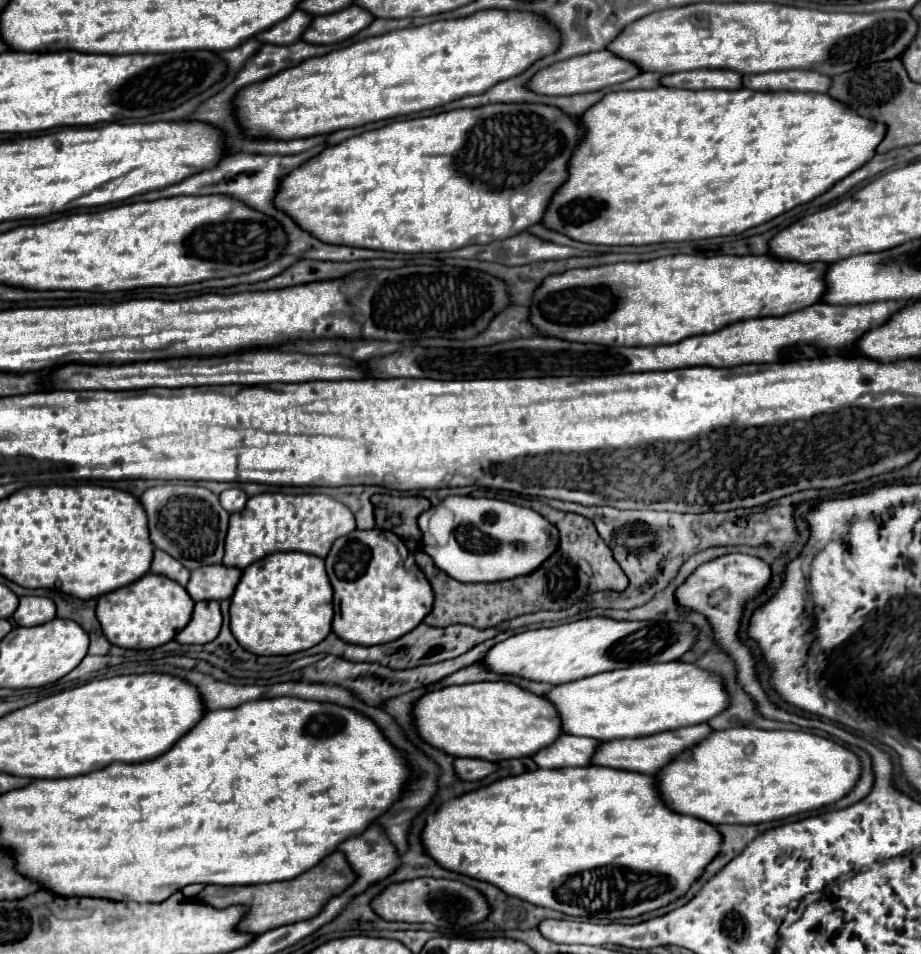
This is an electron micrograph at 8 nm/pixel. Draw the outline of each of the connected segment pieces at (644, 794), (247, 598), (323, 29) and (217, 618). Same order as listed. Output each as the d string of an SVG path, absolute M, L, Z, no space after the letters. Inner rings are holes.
M586 765L586 767L564 767L564 769L536 769L528 771L522 775L514 777L504 777L498 779L490 785L484 785L480 789L474 789L470 793L464 793L460 797L454 797L446 803L442 803L426 821L426 827L422 831L422 845L424 851L442 867L448 871L456 871L460 875L468 875L478 881L492 883L494 887L502 889L510 897L518 897L522 901L528 901L532 905L540 905L546 909L554 909L572 917L590 917L590 919L626 919L626 917L638 917L642 913L660 909L680 895L688 891L688 887L698 879L702 869L716 857L722 845L722 835L718 835L716 827L700 821L696 817L688 815L678 815L670 811L664 801L658 795L656 789L656 779L640 773L630 773L630 771L620 771L620 769L608 769L608 767L596 767L596 765Z
M272 553L250 567L244 569L242 579L234 591L232 605L230 605L230 629L236 641L254 655L292 655L298 651L306 651L332 631L332 585L328 581L324 559L308 553Z
M350 5L342 11L314 17L300 39L304 39L306 43L314 43L314 45L340 43L340 41L350 39L364 27L368 27L372 19L374 17L368 11L362 11L356 5Z
M200 601L194 607L190 623L176 635L176 641L182 645L206 645L214 641L222 627L222 613L216 601Z

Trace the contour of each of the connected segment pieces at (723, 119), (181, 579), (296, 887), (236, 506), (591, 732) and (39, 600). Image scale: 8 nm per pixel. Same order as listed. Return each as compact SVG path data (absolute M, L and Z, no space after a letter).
M642 89L642 91L614 91L604 95L596 105L586 109L580 115L580 125L584 125L584 137L576 145L572 159L568 161L568 179L564 185L556 189L550 199L550 205L542 217L542 225L558 231L580 243L596 243L596 245L654 245L666 241L696 241L724 235L738 235L750 227L762 225L796 205L808 203L814 197L826 193L834 183L862 167L872 159L874 149L880 139L884 139L884 127L880 123L868 123L868 119L860 119L860 115L852 115L844 111L840 103L828 99L828 95L820 93L756 93L750 89L736 91L686 91L686 89Z
M156 549L154 551L154 561L152 561L152 569L150 573L156 573L156 575L164 575L176 583L180 583L182 587L188 583L188 577L190 577L190 571L180 567L180 563L176 563L176 559L172 559L168 553Z
M340 851L330 853L324 857L316 867L310 871L290 879L290 881L280 881L280 883L266 883L266 885L248 885L248 887L220 887L220 885L206 885L198 901L204 905L210 905L214 909L226 909L230 905L244 905L248 907L248 913L240 919L236 929L240 933L250 933L250 935L260 935L268 929L276 929L280 925L312 919L314 915L320 913L320 907L324 907L326 899L332 895L338 895L344 891L352 881L354 881L354 871L346 863L344 855Z
M226 489L226 491L220 495L220 505L222 505L228 513L242 511L246 501L248 501L248 497L246 497L246 493L244 493L242 489Z
M680 661L636 665L598 673L592 677L582 677L564 685L556 685L548 693L544 693L544 699L552 701L554 709L560 713L564 733L598 741L620 737L646 737L660 731L698 725L712 719L712 715L718 715L728 705L728 693L724 691L724 685L720 683L720 679L716 679L716 675L710 675L708 671L700 671L700 667L696 665Z
M20 597L20 605L14 611L14 621L24 627L40 625L54 617L56 617L56 607L46 597Z

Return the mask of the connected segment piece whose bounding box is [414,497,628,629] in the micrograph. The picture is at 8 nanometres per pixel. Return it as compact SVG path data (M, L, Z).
M514 497L512 501L538 511L560 529L558 551L550 559L546 559L542 567L538 567L534 573L526 577L516 577L512 581L498 581L498 583L468 583L468 585L450 579L444 571L440 571L432 563L432 559L426 553L416 551L414 553L416 563L424 571L436 595L434 609L426 617L426 625L448 627L448 625L462 623L462 625L472 625L476 629L486 629L486 627L496 627L502 621L520 617L524 613L568 609L582 597L596 591L606 591L606 589L624 591L628 587L628 577L612 557L612 551L608 549L608 545L600 539L590 519L576 513L556 511L538 499L524 501L524 497Z

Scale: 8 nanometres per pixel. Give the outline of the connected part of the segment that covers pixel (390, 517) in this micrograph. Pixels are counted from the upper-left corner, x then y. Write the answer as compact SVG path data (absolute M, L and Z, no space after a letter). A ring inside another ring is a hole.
M374 495L372 505L378 529L388 529L406 541L420 543L422 535L416 519L422 511L430 509L430 501L426 497Z

